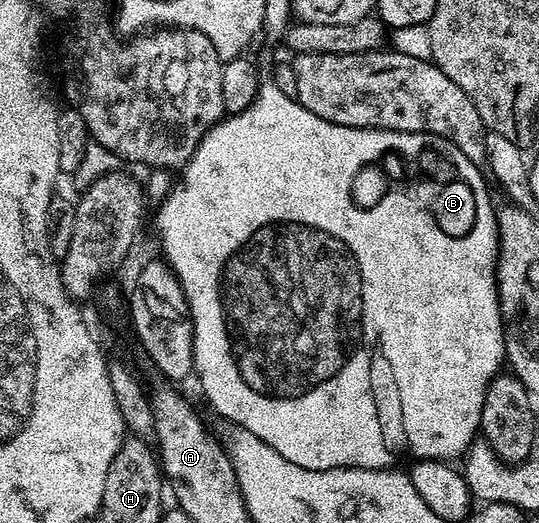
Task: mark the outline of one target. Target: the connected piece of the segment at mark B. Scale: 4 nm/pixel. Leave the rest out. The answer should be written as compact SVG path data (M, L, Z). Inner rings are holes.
M271 83L261 84L259 93L256 94L254 103L246 107L246 111L225 116L219 123L209 129L207 135L198 143L194 155L188 160L187 165L182 170L184 182L173 184L167 197L159 202L160 210L156 213L156 233L161 237L160 245L164 248L162 254L172 274L180 280L180 286L184 292L184 298L188 300L188 315L192 319L192 367L195 380L200 380L200 389L204 392L206 400L212 404L212 409L220 417L225 417L228 421L233 421L233 426L250 431L262 439L262 443L270 443L282 459L290 459L290 463L298 463L298 467L306 467L310 471L326 471L327 469L339 469L347 467L349 469L387 469L395 466L399 457L404 457L409 453L409 458L418 461L447 461L451 462L452 457L463 458L467 454L468 448L473 441L477 440L481 432L480 416L483 405L472 405L472 409L464 409L464 401L468 401L468 385L472 385L472 397L476 397L476 381L480 381L480 398L486 398L487 387L497 374L501 372L502 365L492 365L492 353L488 357L476 357L476 353L468 353L464 349L464 317L452 317L452 325L440 333L444 337L444 345L436 341L436 349L432 349L432 357L428 357L428 349L408 349L408 289L412 293L436 293L432 301L444 301L444 293L452 289L452 301L456 301L456 289L496 289L496 266L498 264L498 246L500 235L496 231L497 210L492 209L492 201L488 198L488 185L484 182L481 166L474 164L452 141L447 141L445 137L439 137L433 133L403 133L402 131L390 131L389 129L359 129L358 127L342 127L330 123L326 119L318 119L314 111L306 111L295 97L282 95L278 87ZM388 149L400 149L400 153L408 153L408 201L404 197L376 197L376 189L380 185L372 185L372 181L380 181L380 173L372 169L372 161L380 157L380 153L388 153Z

